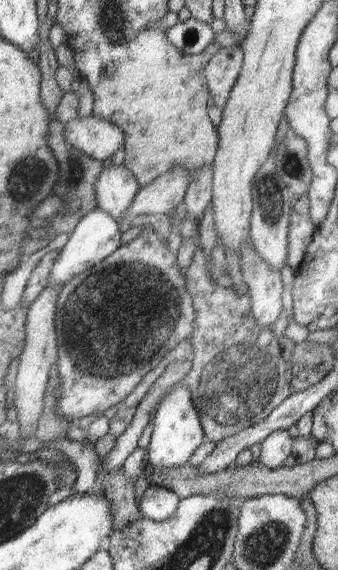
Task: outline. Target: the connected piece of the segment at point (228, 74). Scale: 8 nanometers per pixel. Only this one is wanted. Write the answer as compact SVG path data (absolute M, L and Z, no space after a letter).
M235 46L223 47L207 62L205 79L215 105L225 107L244 61L243 51Z

